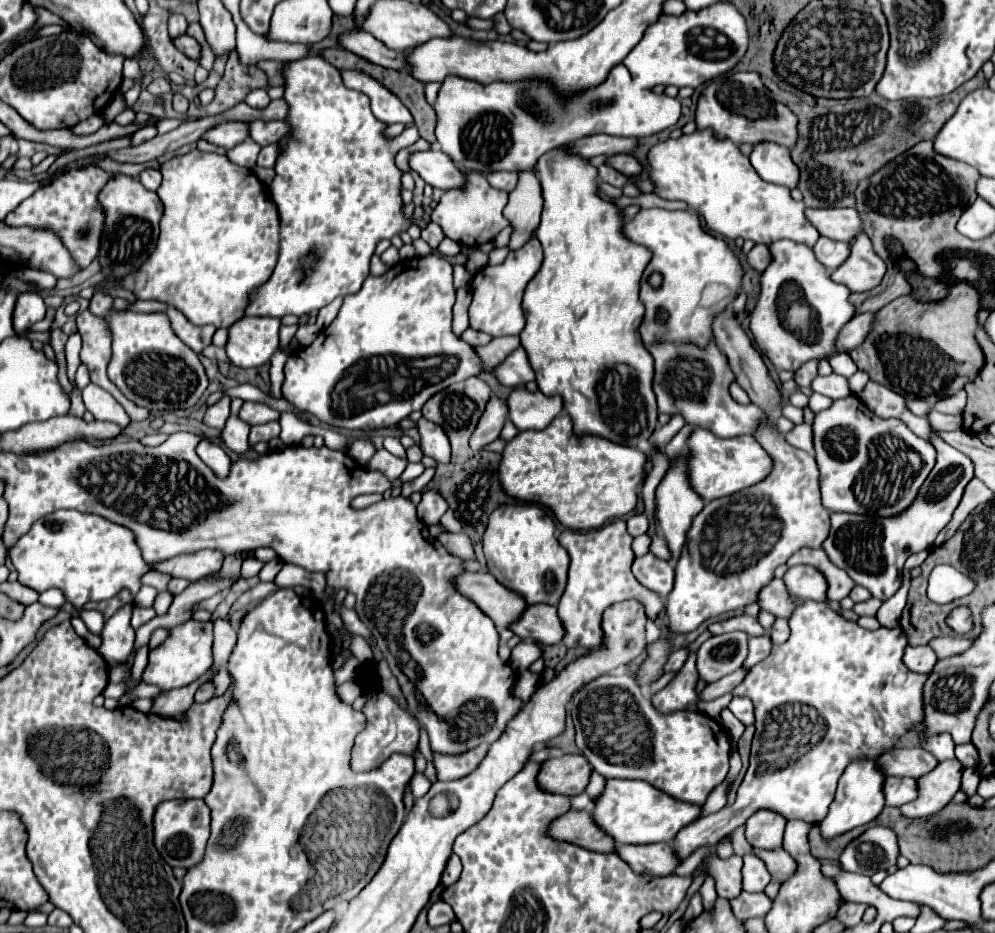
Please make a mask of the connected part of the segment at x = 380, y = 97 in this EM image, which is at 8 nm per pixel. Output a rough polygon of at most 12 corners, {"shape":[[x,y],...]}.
{"shape":[[341,72],[347,88],[369,96],[385,124],[413,124],[407,106],[373,76]]}

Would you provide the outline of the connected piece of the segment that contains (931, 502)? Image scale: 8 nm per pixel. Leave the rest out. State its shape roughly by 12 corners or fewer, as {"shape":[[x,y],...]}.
{"shape":[[941,448],[917,500],[897,518],[831,514],[829,560],[873,598],[903,584],[975,476]]}

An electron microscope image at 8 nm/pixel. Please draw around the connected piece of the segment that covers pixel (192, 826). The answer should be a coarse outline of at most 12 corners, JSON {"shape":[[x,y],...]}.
{"shape":[[205,800],[155,810],[155,846],[169,866],[203,860],[211,810]]}

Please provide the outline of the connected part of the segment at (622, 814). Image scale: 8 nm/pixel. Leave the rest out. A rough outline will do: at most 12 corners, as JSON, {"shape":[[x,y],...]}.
{"shape":[[607,780],[593,820],[617,844],[671,842],[701,806]]}

